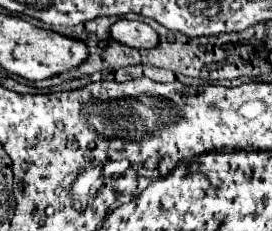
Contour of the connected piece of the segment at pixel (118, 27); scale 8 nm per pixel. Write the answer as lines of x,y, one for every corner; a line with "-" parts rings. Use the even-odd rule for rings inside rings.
117,20
111,26
111,36
113,36
113,40
117,40
121,44
139,48
139,50
153,48
153,46
157,46
157,40
159,40
159,34
151,26
147,26
143,22
133,22
133,20

